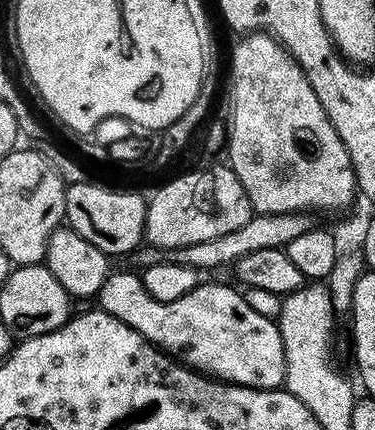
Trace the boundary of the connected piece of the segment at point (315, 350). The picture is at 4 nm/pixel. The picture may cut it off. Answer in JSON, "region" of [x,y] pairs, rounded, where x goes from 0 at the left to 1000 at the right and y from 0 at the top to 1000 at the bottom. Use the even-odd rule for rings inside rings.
{"region":[[[837,653],[821,658],[821,667],[795,672],[765,695],[765,712],[744,721],[744,735],[736,733],[736,760],[744,765],[755,809],[757,844],[757,900],[763,909],[781,916],[795,930],[816,944],[827,958],[859,963],[859,958],[899,958],[907,949],[933,953],[949,935],[952,916],[941,912],[939,898],[909,879],[888,858],[872,851],[867,833],[867,802],[875,800],[885,763],[899,735],[899,721],[885,712],[885,684],[875,653]]]}

